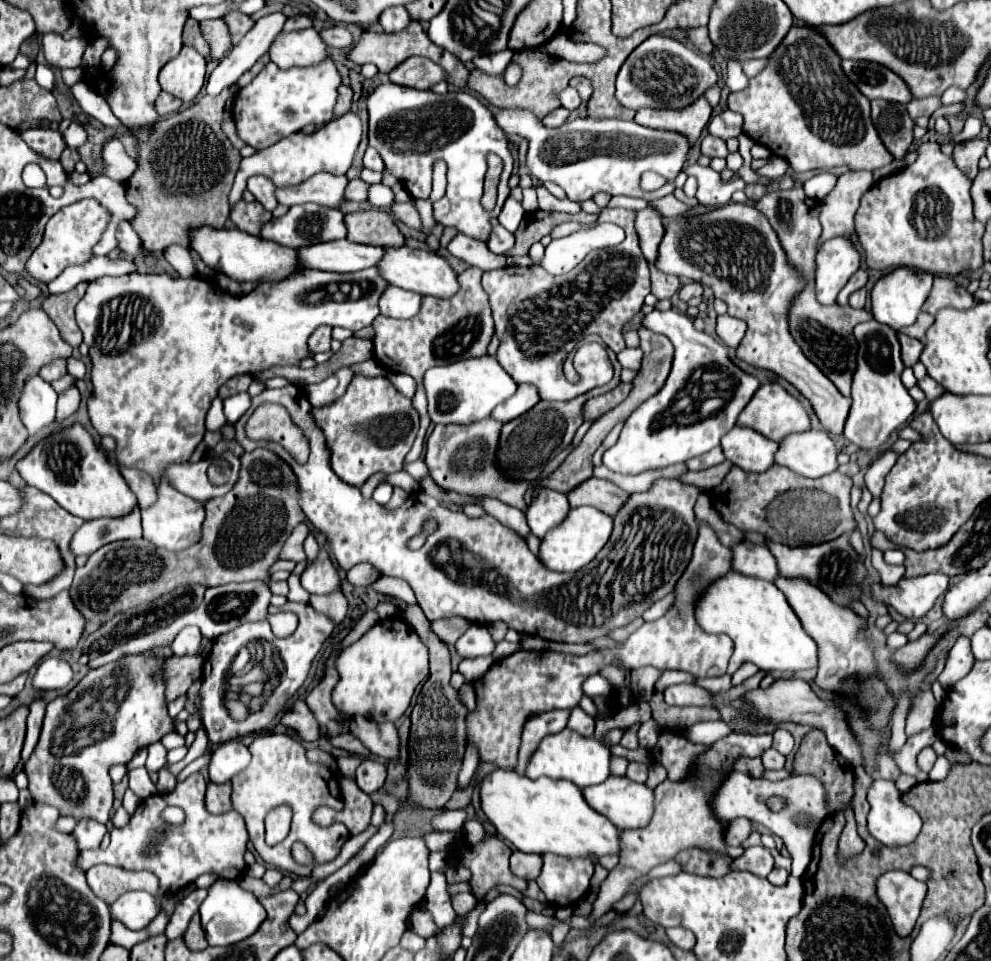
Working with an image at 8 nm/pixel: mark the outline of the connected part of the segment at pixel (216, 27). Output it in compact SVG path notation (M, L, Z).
M224 19L202 21L200 29L212 49L212 59L220 61L222 57L226 57L228 51L232 49L232 39L230 39L230 31L228 31L228 25L224 23Z

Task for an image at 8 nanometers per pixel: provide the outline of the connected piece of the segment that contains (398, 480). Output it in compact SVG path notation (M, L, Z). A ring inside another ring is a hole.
M404 470L391 475L386 475L386 477L384 477L384 481L386 481L386 483L390 483L390 485L393 485L394 487L397 486L402 488L409 495L416 493L420 488L419 483Z

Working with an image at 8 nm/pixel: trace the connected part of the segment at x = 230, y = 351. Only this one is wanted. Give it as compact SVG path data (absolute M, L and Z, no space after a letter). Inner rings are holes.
M370 267L370 269L364 269L364 271L358 271L358 273L326 273L326 271L316 271L316 269L308 269L304 275L290 275L288 279L280 281L280 283L260 283L256 289L252 289L250 293L246 295L240 295L240 297L234 297L226 291L222 291L218 285L210 283L210 279L200 279L200 277L192 277L192 279L174 279L170 275L140 275L140 273L132 273L132 275L122 275L122 277L100 277L96 281L92 281L88 285L88 291L86 295L80 299L80 303L76 305L76 321L78 321L78 327L82 329L84 333L84 343L90 345L90 357L92 357L92 385L94 385L94 391L92 391L92 397L88 399L88 415L90 415L90 421L94 425L94 429L98 431L98 435L110 435L114 437L116 441L116 461L118 465L124 465L124 467L136 467L140 471L146 471L150 473L154 479L158 479L158 475L162 473L162 469L168 465L168 463L184 463L190 459L190 455L194 453L198 443L202 441L204 437L204 417L206 417L206 411L212 403L212 399L216 397L218 389L230 379L230 377L236 377L236 375L244 375L244 373L256 373L256 371L262 371L266 367L272 367L272 365L298 365L300 359L308 357L310 351L308 351L308 345L306 345L306 339L312 335L312 331L316 331L316 327L320 325L370 325L374 321L374 317L380 315L380 307L378 307L378 299L380 299L380 293L384 293L388 287L386 279L380 275L380 271L376 267ZM330 285L336 285L336 287L342 287L342 285L350 285L350 289L356 289L356 297L346 297L346 299L340 299L340 301L334 301L334 299L320 299L320 301L310 301L310 295L316 293L316 291L324 291L328 293L328 287Z

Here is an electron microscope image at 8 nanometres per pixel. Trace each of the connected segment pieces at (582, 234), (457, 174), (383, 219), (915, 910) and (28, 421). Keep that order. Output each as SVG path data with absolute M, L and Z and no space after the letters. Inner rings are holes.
M596 223L596 227L586 227L582 231L576 231L568 237L552 239L546 247L544 259L540 263L534 263L528 259L528 255L522 257L508 257L508 265L516 267L528 267L528 265L540 265L552 275L564 275L572 271L590 251L614 247L624 239L624 231L618 225L612 223Z
M384 83L368 95L368 113L370 147L382 155L386 169L400 179L406 191L412 193L414 199L430 199L432 163L436 159L444 159L448 165L448 189L440 201L432 203L436 221L444 227L454 227L460 233L486 241L490 233L490 217L498 217L508 197L508 179L514 167L514 159L508 149L510 141L496 125L492 113L466 91L436 95L432 91L408 89L394 83ZM488 153L496 153L504 161L498 185L498 203L492 211L486 211L480 203Z
M384 211L366 213L346 213L344 223L348 229L348 241L380 247L400 247L404 245L404 235L394 225L392 215Z
M889 871L878 879L878 899L886 905L900 937L910 935L920 915L926 885L905 871Z
M40 377L28 379L20 399L20 419L28 429L28 437L38 439L54 423L56 391Z

